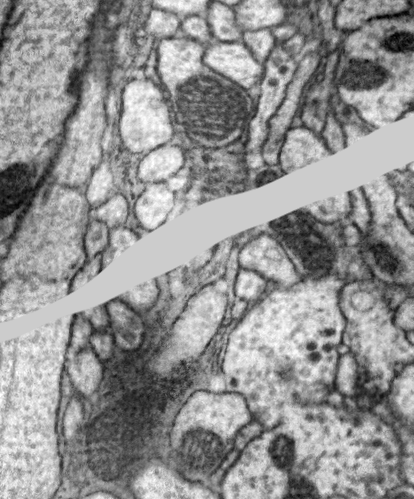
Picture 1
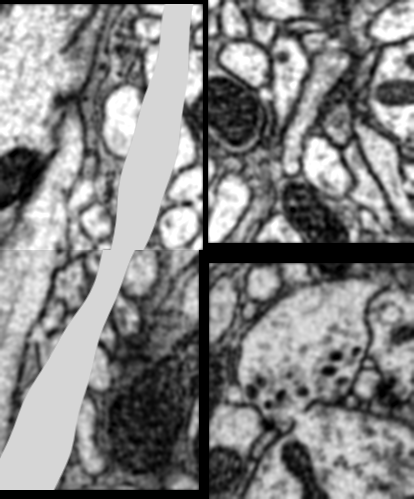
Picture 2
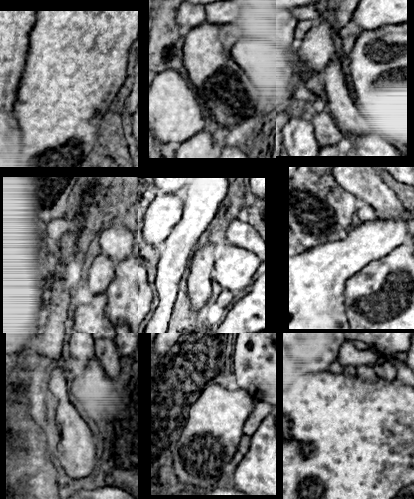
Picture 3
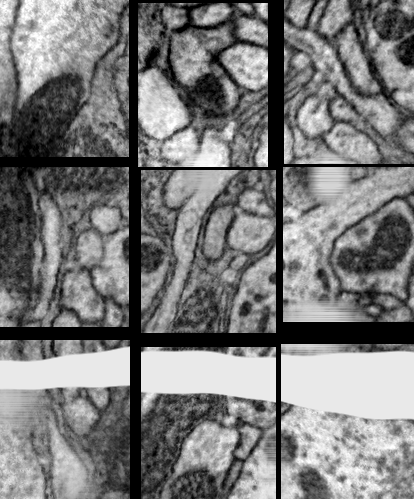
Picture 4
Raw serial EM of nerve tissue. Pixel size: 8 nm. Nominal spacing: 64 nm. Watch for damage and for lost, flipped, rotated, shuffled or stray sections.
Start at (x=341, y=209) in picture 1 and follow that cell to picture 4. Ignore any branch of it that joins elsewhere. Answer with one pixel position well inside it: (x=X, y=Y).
(x=314, y=115)

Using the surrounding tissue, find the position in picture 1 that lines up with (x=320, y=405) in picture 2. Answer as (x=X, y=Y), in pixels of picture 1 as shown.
(x=305, y=395)

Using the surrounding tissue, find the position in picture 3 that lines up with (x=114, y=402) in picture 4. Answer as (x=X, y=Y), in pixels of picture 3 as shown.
(x=127, y=377)

